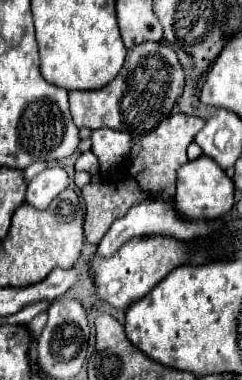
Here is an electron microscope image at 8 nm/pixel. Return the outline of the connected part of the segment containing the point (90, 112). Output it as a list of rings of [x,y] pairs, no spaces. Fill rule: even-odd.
[[[142,43],[128,51],[122,71],[102,89],[70,91],[72,121],[76,127],[114,127],[134,137],[142,137],[170,115],[176,99],[182,95],[182,87],[184,71],[176,53],[166,43]]]

